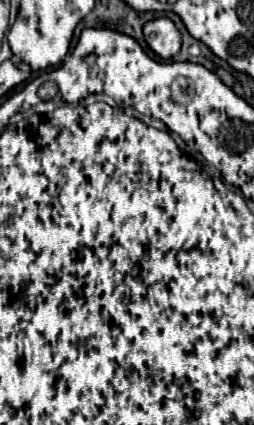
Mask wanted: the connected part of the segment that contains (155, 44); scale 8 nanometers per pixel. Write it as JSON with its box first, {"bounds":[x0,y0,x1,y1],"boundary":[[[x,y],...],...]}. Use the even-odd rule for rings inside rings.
{"bounds":[143,17,181,59],"boundary":[[[157,17],[143,25],[143,37],[151,51],[155,51],[161,59],[171,59],[181,49],[181,33],[175,23],[167,17]]]}

